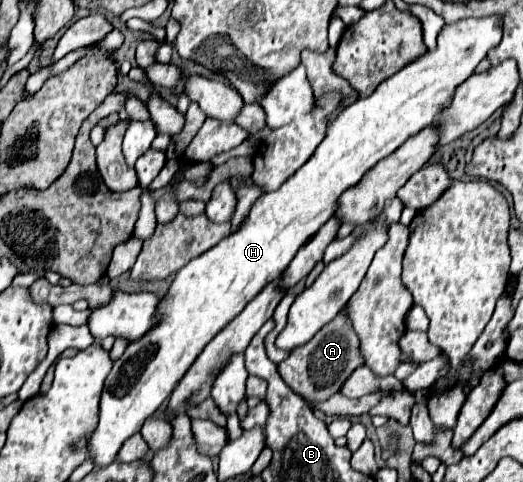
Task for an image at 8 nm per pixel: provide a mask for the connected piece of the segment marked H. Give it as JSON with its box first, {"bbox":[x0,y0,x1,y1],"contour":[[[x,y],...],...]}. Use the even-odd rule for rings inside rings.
{"bbox":[87,16,503,466],"contour":[[[489,16],[489,18],[463,18],[455,24],[445,24],[443,30],[437,36],[437,48],[427,50],[421,58],[409,62],[405,68],[401,68],[397,74],[387,78],[377,86],[377,90],[367,96],[353,102],[349,108],[345,108],[329,126],[325,140],[317,146],[315,154],[293,174],[285,186],[281,186],[275,192],[265,192],[257,202],[253,204],[245,224],[231,234],[229,238],[223,238],[217,246],[203,252],[201,256],[193,258],[189,264],[185,264],[165,298],[161,298],[159,304],[159,324],[149,330],[141,340],[131,342],[125,350],[125,354],[113,364],[113,370],[109,372],[109,378],[105,380],[105,390],[101,396],[101,412],[99,412],[99,424],[95,432],[89,438],[87,452],[93,456],[97,466],[107,466],[115,460],[121,444],[137,434],[143,426],[143,422],[163,404],[163,400],[173,392],[179,378],[189,370],[189,366],[195,362],[195,358],[201,354],[205,344],[221,332],[239,312],[245,308],[245,302],[249,298],[257,296],[259,290],[263,290],[269,282],[277,280],[283,270],[289,266],[297,250],[323,226],[325,220],[329,220],[337,206],[339,196],[357,186],[361,178],[383,158],[393,154],[407,138],[417,134],[419,130],[433,124],[433,120],[439,116],[445,106],[449,106],[457,86],[465,82],[477,68],[477,64],[487,56],[491,48],[495,48],[501,42],[501,30],[503,30],[503,18],[501,16]]]}

